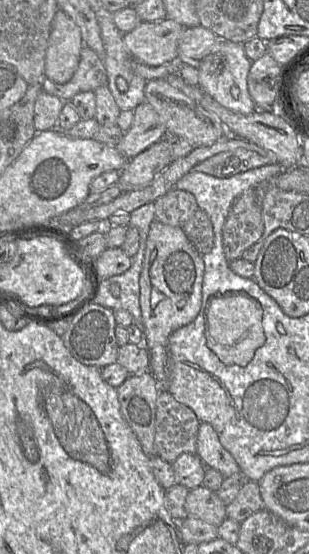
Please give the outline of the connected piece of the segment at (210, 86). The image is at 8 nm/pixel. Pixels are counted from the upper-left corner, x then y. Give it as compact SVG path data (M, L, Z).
M220 39L213 50L200 63L198 86L221 106L235 113L249 115L258 110L247 86L247 76L251 64L252 62L245 54L243 44Z

